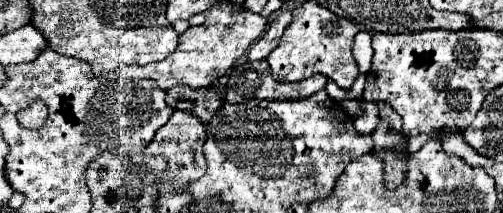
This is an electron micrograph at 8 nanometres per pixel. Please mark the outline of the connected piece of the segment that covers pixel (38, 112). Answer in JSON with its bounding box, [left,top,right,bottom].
[18,100,48,128]

